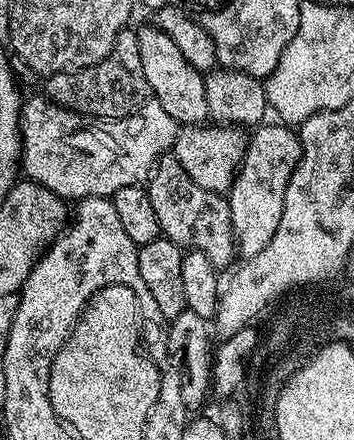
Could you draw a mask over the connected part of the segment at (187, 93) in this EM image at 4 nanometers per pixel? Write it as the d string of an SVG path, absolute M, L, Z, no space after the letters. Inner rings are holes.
M147 23L143 29L137 30L137 34L140 60L144 66L144 79L148 79L148 87L153 100L158 101L160 107L164 107L164 111L168 111L168 115L172 115L172 119L177 121L179 126L203 124L208 117L205 76L199 70L194 69L188 63L188 59L184 59L184 55L180 55L180 47L176 47L176 43L172 43L172 39L168 39L168 35L164 35L164 31L160 31L157 25Z

